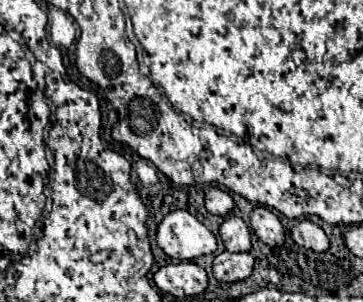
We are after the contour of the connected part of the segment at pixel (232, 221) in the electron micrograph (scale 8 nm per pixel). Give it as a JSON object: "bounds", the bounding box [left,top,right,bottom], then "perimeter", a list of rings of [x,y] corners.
{"bounds":[220,215,250,253],"perimeter":[[[228,215],[226,221],[220,225],[220,237],[224,241],[226,251],[230,253],[250,251],[250,229],[236,215]]]}

